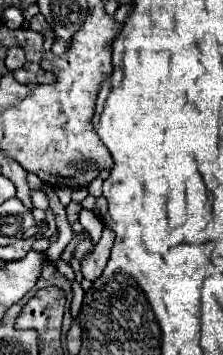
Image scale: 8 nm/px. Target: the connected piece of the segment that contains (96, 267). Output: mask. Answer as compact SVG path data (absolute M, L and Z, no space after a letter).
M104 226L104 232L102 232L102 236L95 245L94 250L92 250L90 254L86 254L86 256L82 258L82 262L80 262L80 266L82 266L82 276L84 276L86 280L96 280L96 278L102 274L102 270L104 270L104 266L106 266L106 262L108 262L112 244L114 244L114 232Z

